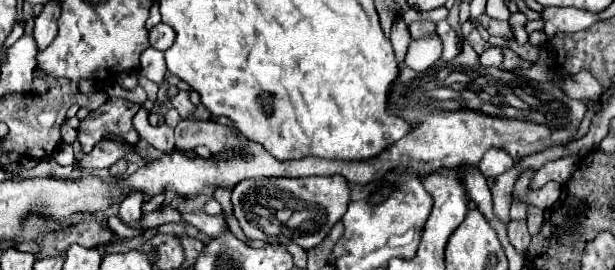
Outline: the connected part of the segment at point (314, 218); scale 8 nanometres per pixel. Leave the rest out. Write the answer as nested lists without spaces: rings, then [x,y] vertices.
[[[340,174],[332,176],[310,176],[310,178],[256,178],[244,180],[232,188],[234,216],[240,222],[246,238],[250,240],[266,240],[270,244],[298,244],[304,250],[318,246],[332,226],[344,216],[346,206],[350,202],[350,186],[348,180]]]

